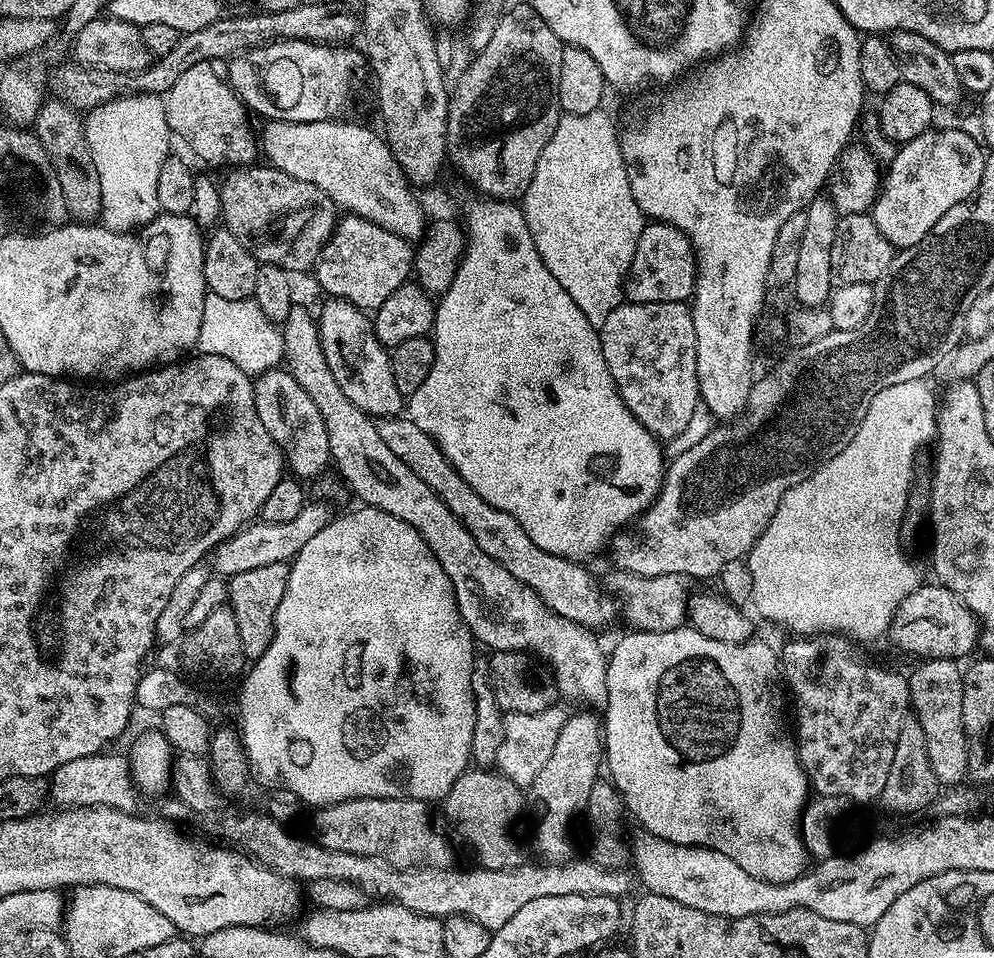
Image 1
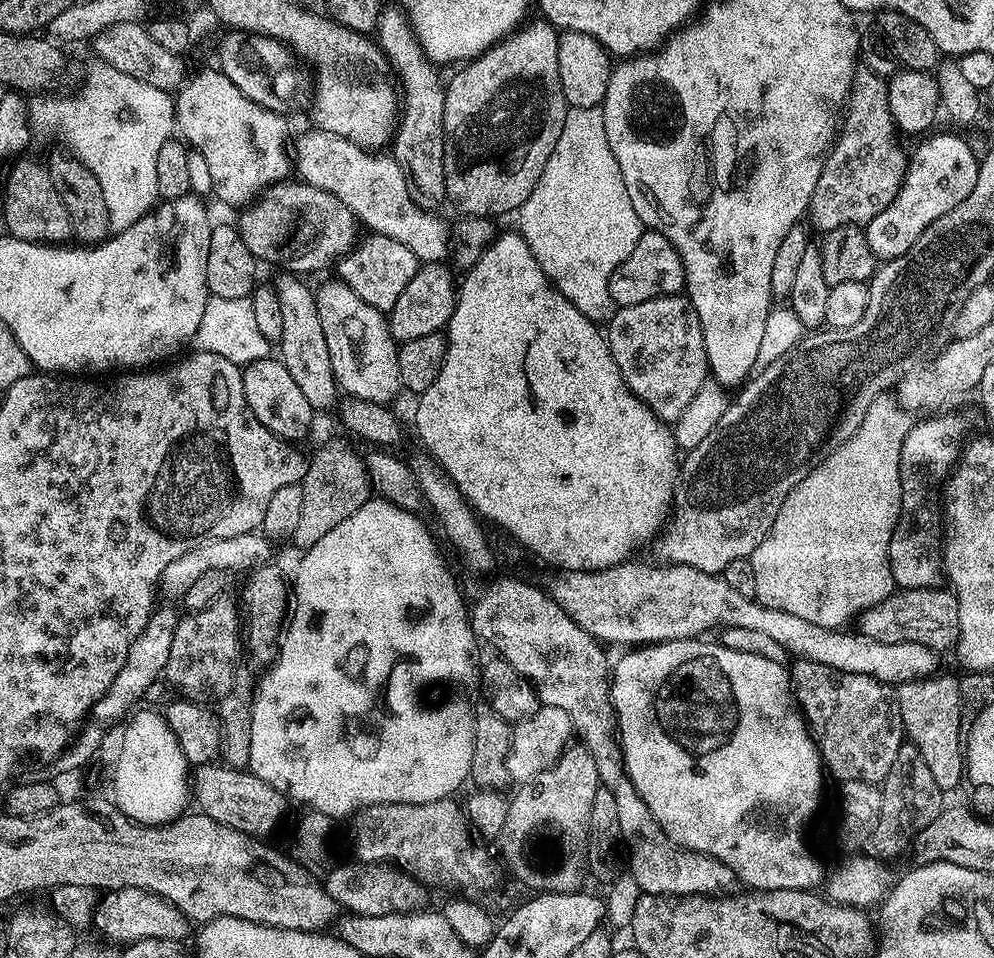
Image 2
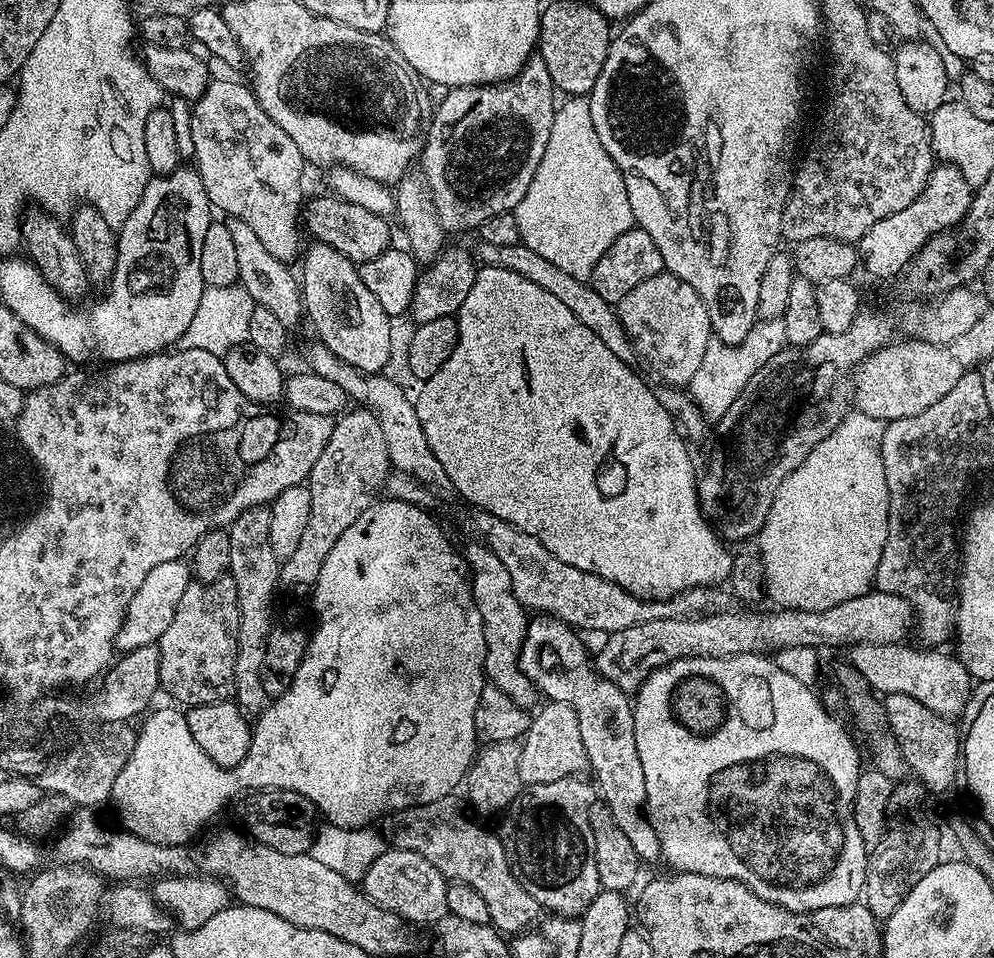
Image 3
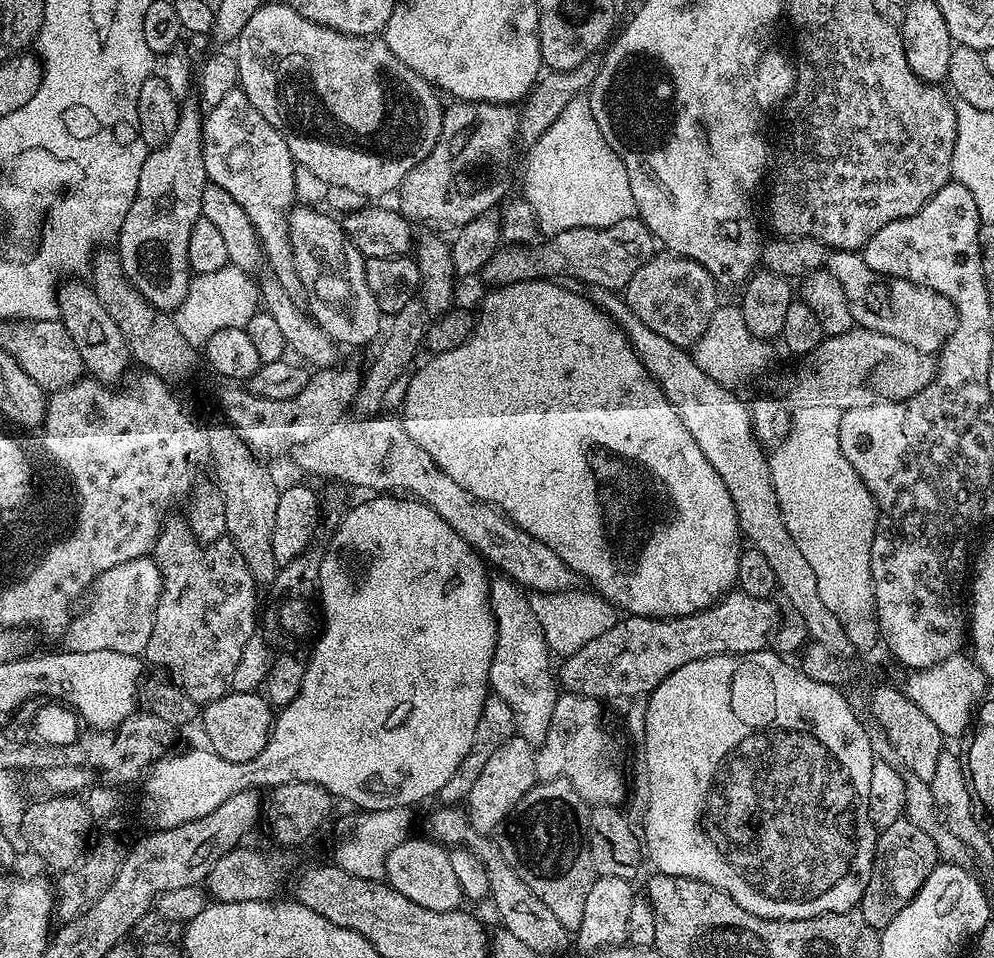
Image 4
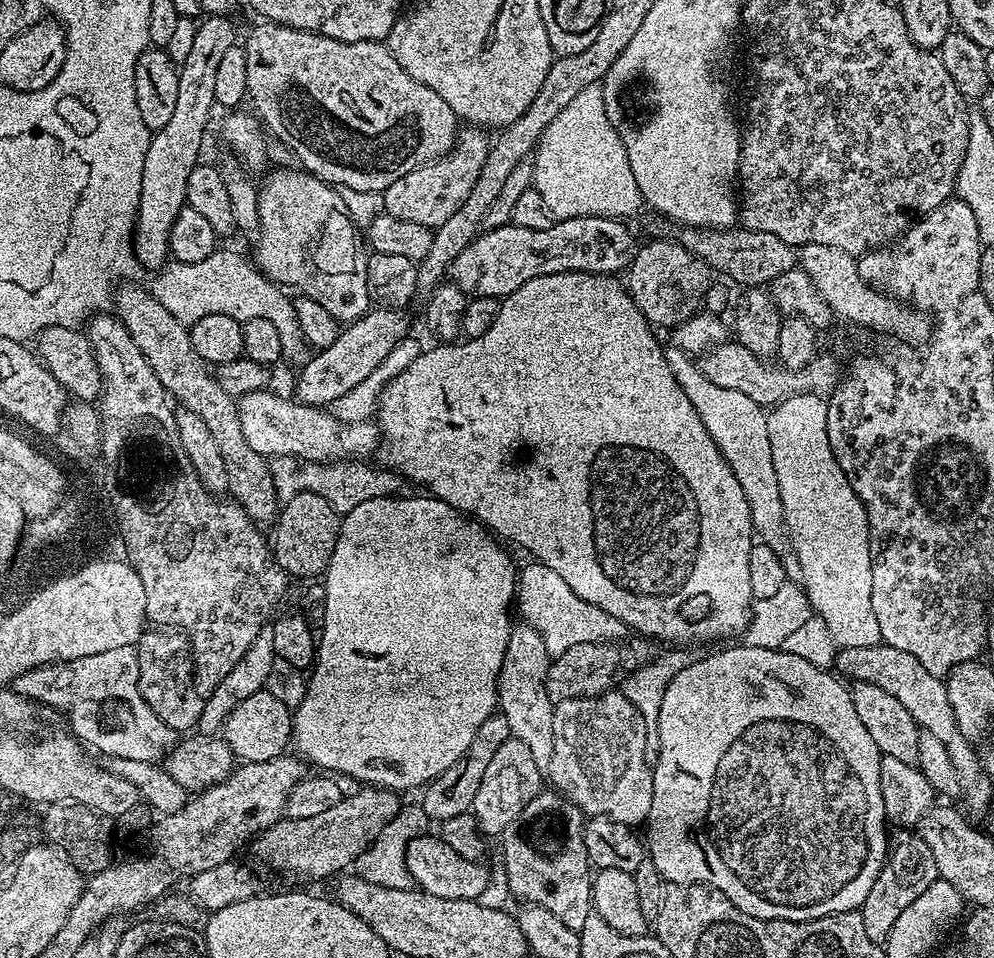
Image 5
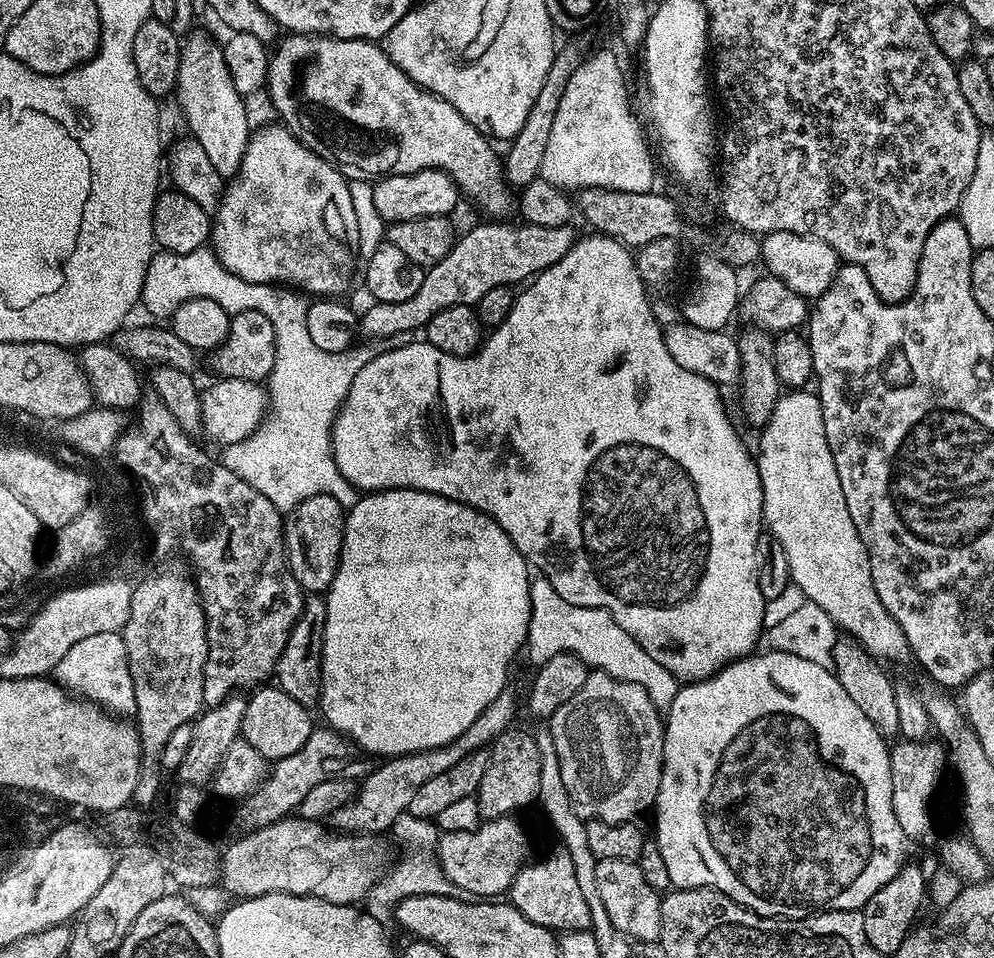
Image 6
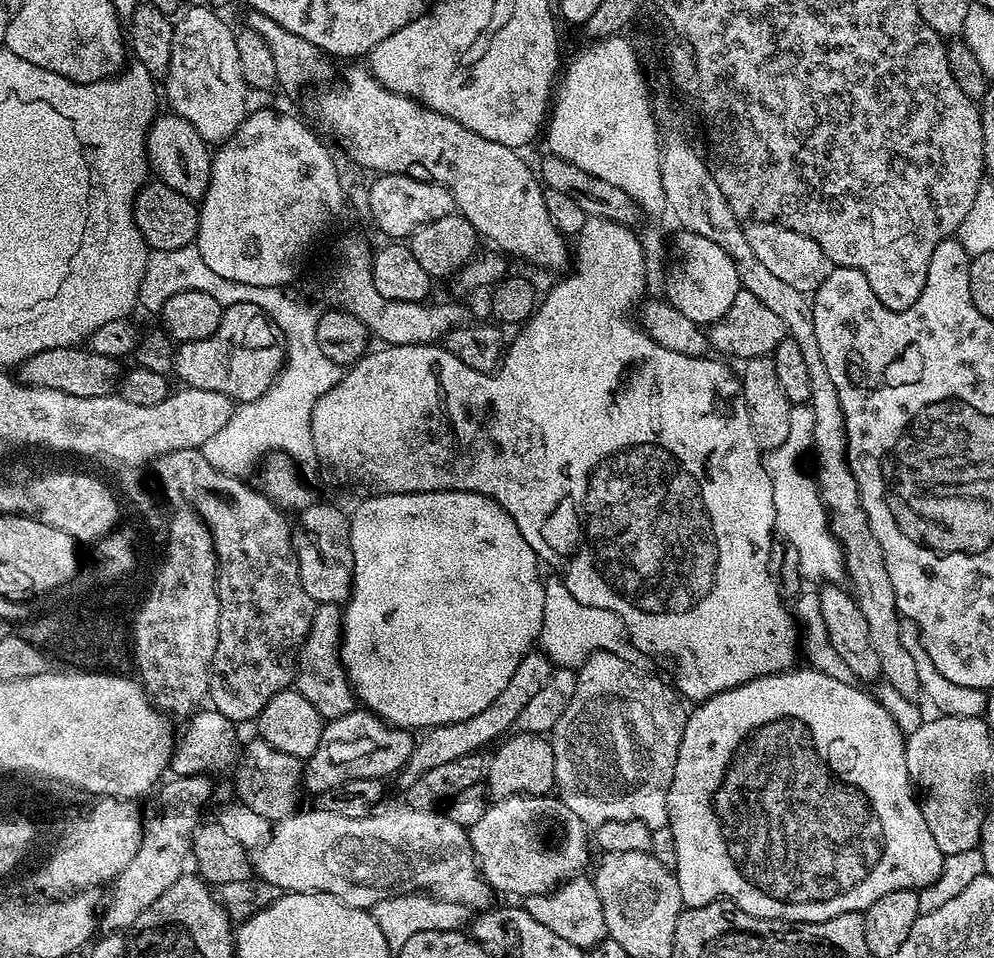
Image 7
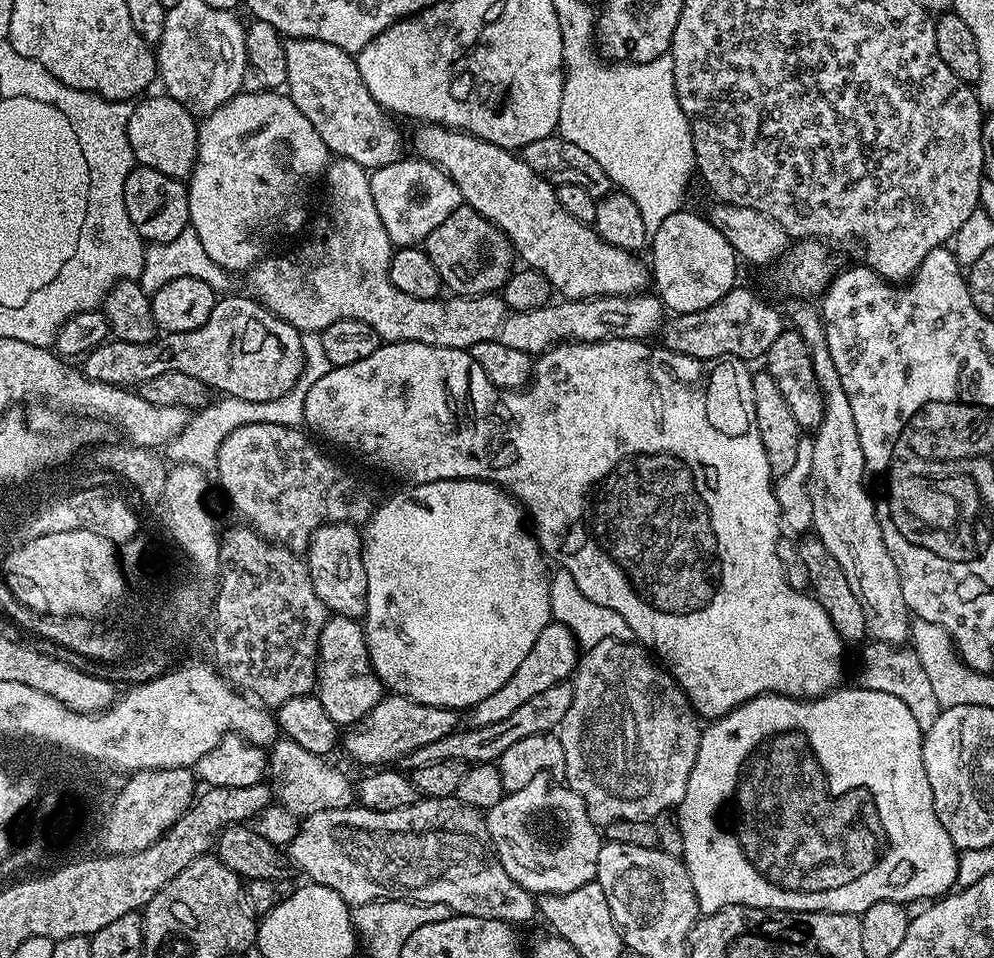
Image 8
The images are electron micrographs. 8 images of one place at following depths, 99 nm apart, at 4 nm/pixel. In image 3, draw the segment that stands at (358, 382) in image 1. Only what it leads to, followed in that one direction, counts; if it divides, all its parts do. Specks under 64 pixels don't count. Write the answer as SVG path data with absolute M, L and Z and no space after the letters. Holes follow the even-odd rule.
M319 242L309 243L302 256L302 295L306 320L312 323L319 343L324 344L342 362L361 372L379 373L392 356L393 321L382 310L378 298L366 290L360 269L346 254Z

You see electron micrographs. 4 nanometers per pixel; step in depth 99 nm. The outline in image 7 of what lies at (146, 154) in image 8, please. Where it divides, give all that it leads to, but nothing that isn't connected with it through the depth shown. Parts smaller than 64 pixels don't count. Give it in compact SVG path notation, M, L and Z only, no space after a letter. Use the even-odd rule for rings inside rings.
M175 114L167 115L157 115L149 126L148 136L145 138L148 167L151 175L159 183L170 186L170 190L178 190L178 194L185 198L199 202L203 200L210 186L213 153L209 144L202 138L202 134L198 134L198 130L194 130L194 126L186 122L186 118Z

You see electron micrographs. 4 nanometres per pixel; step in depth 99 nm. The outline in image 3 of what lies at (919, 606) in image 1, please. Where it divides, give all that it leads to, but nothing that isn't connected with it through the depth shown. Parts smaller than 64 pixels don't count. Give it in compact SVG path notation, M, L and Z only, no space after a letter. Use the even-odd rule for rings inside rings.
M869 590L858 598L846 598L846 602L838 602L838 606L830 606L821 612L807 612L801 608L780 608L776 612L756 612L760 610L744 610L748 612L716 612L694 616L671 616L658 618L650 622L642 622L634 626L626 626L626 630L618 630L607 637L600 652L595 653L594 667L605 680L614 682L623 692L635 693L642 682L656 668L673 664L676 660L691 656L737 656L754 652L757 654L775 654L781 648L790 646L810 646L816 648L820 644L829 644L832 648L866 643L898 644L905 639L914 624L914 613L906 598L895 596L889 592Z

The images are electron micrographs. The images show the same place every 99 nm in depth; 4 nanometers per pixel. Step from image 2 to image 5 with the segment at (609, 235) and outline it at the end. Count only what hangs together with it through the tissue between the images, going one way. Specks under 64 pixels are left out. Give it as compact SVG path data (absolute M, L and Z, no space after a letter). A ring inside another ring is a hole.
M595 86L582 90L571 99L570 104L541 134L540 141L534 149L534 178L532 187L542 194L546 206L550 206L556 220L578 218L579 216L611 216L629 218L642 208L638 182L634 182L634 170L630 170L630 158L626 158L626 146L622 138L610 126L604 109L603 87Z

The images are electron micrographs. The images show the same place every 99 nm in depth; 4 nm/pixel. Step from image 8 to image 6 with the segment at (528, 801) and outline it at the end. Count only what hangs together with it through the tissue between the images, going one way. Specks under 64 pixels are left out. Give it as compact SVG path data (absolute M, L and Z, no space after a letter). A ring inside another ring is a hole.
M512 816L485 820L469 832L446 832L435 841L434 856L440 869L472 898L496 898L499 892L507 893L512 880L524 867L528 856L528 836L522 825Z

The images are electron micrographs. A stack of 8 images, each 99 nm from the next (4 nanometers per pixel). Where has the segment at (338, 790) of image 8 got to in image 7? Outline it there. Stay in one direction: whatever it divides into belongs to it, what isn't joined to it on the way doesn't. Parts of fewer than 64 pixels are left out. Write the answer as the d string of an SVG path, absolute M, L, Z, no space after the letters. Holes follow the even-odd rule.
M253 738L245 748L243 745L234 765L235 772L235 799L250 806L256 814L262 814L262 818L275 822L297 811L296 795L302 792L304 764L294 754L278 750L265 740Z

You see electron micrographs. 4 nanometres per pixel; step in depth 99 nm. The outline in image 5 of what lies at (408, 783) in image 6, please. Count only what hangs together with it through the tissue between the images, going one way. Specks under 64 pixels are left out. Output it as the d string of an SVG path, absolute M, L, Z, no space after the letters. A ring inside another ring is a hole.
M360 786L357 789L353 796L341 795L340 801L323 814L297 820L282 818L251 841L250 849L266 867L289 871L304 880L335 877L351 869L358 854L362 854L362 850L366 850L382 830L386 830L386 825L402 807L401 797L388 788Z

